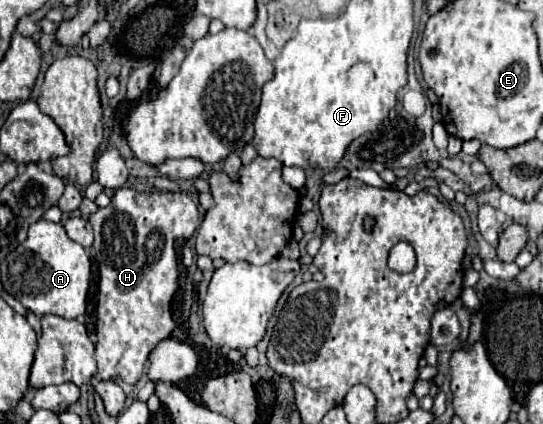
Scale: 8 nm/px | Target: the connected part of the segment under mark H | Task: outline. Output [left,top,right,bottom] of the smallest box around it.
[89,187,201,385]

